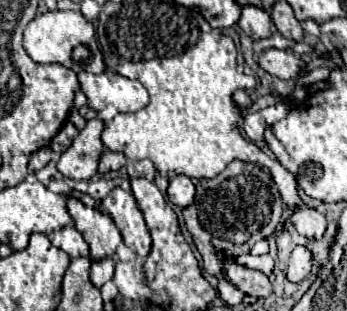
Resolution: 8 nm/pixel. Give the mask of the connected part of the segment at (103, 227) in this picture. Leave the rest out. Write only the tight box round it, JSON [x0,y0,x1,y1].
[66,197,122,259]

